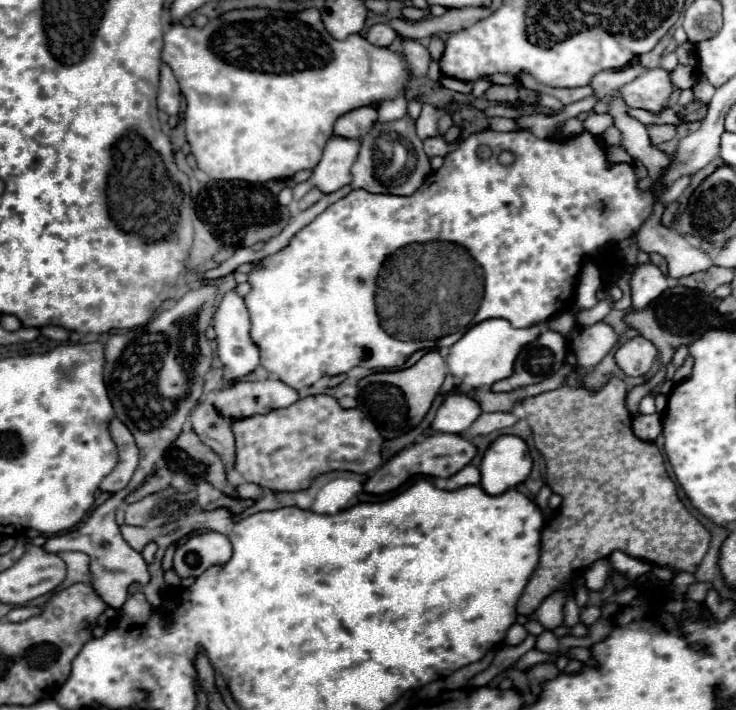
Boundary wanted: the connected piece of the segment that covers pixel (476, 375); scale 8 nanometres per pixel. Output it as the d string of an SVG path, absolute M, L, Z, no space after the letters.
M486 319L484 323L478 323L476 327L468 329L466 335L450 347L450 353L446 359L448 369L464 387L470 387L470 389L490 387L492 383L512 375L512 363L516 361L520 347L536 339L538 333L540 333L538 325L526 327L526 329L514 329L506 319Z

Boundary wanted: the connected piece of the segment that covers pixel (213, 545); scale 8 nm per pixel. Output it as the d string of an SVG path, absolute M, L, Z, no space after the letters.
M204 531L194 533L174 553L174 571L180 577L198 577L212 565L222 565L230 559L232 545L226 535Z

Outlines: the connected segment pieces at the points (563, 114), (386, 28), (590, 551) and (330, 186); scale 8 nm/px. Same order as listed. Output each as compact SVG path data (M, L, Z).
M596 95L592 97L586 97L582 101L576 101L572 105L566 105L564 109L560 109L558 113L552 113L552 115L530 115L530 117L518 117L518 125L520 129L526 129L530 133L534 133L536 137L542 137L542 139L550 139L550 137L556 137L560 135L560 129L564 125L566 119L570 117L576 117L578 113L582 111L592 111L594 103L596 103Z
M376 23L366 33L366 39L372 45L378 45L378 47L388 47L396 37L398 37L396 31L390 25L386 25L386 23Z
M610 379L608 385L598 393L590 393L584 385L558 387L554 391L546 391L522 401L536 449L546 459L546 483L562 497L562 505L550 515L542 529L542 551L538 567L534 569L516 605L518 613L522 615L530 615L554 591L570 593L572 579L576 575L588 569L594 561L610 557L614 551L624 551L648 563L670 567L676 573L692 573L708 551L710 533L680 503L658 447L638 439L632 433L632 419L626 409L626 393L628 389L622 379Z
M332 135L326 141L324 153L316 169L312 171L310 183L324 193L332 193L352 181L350 167L356 161L356 151L360 149L358 139L346 139Z

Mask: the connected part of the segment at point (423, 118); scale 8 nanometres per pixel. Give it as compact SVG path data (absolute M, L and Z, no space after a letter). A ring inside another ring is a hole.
M424 103L422 115L416 121L416 131L418 131L420 139L434 137L438 133L438 125L436 125L438 123L438 117L440 117L438 109L434 105L430 105L430 103Z

